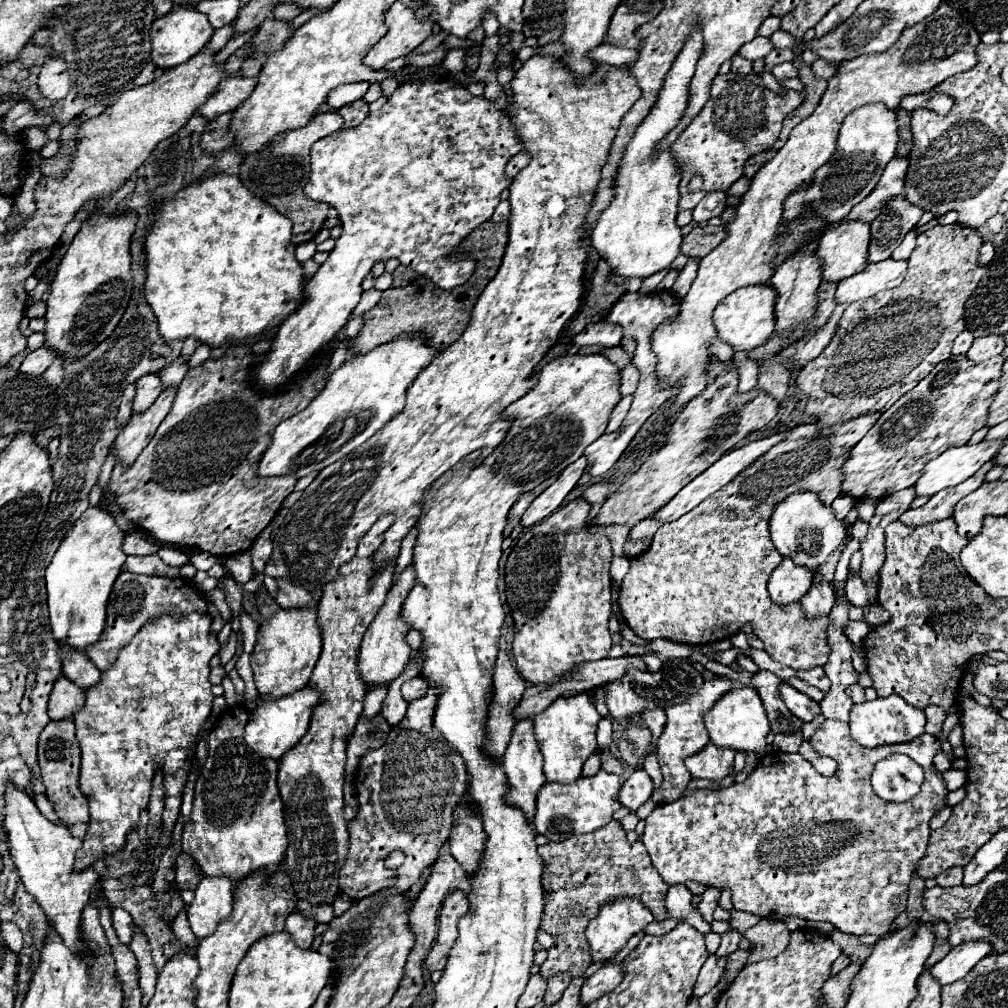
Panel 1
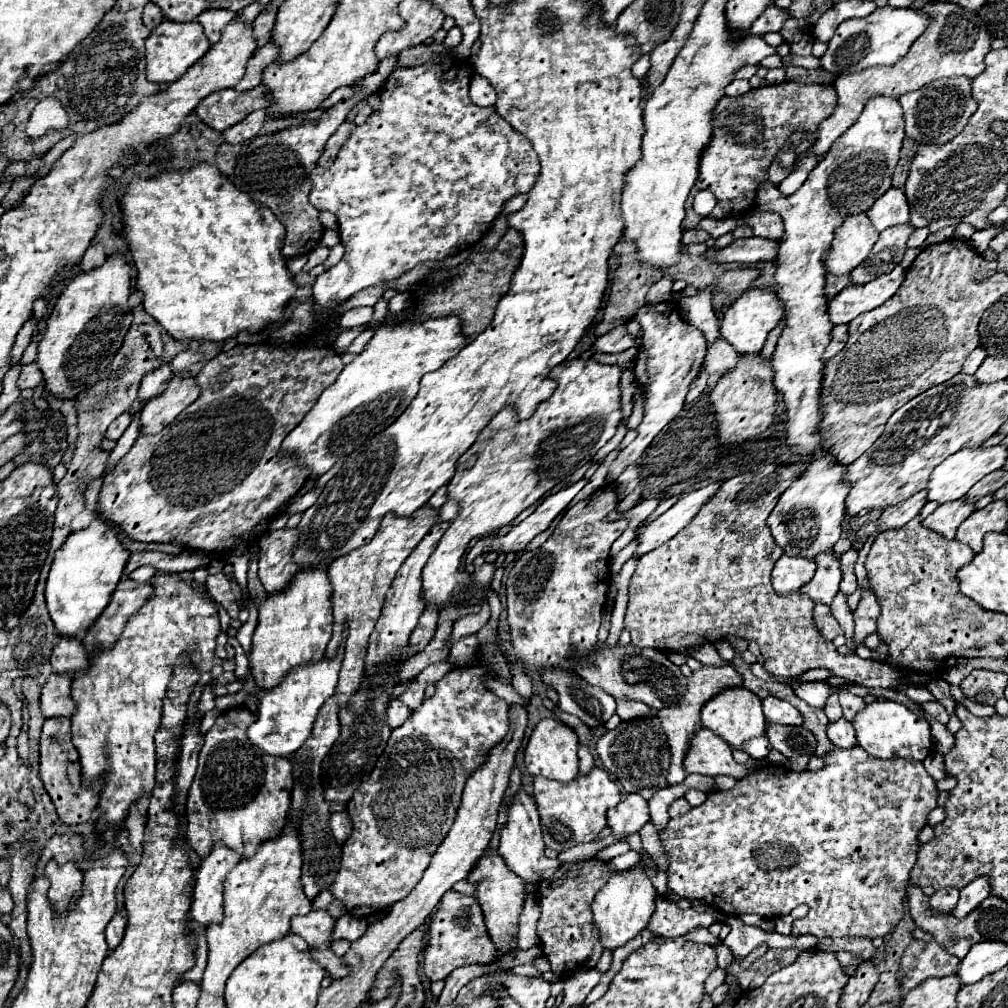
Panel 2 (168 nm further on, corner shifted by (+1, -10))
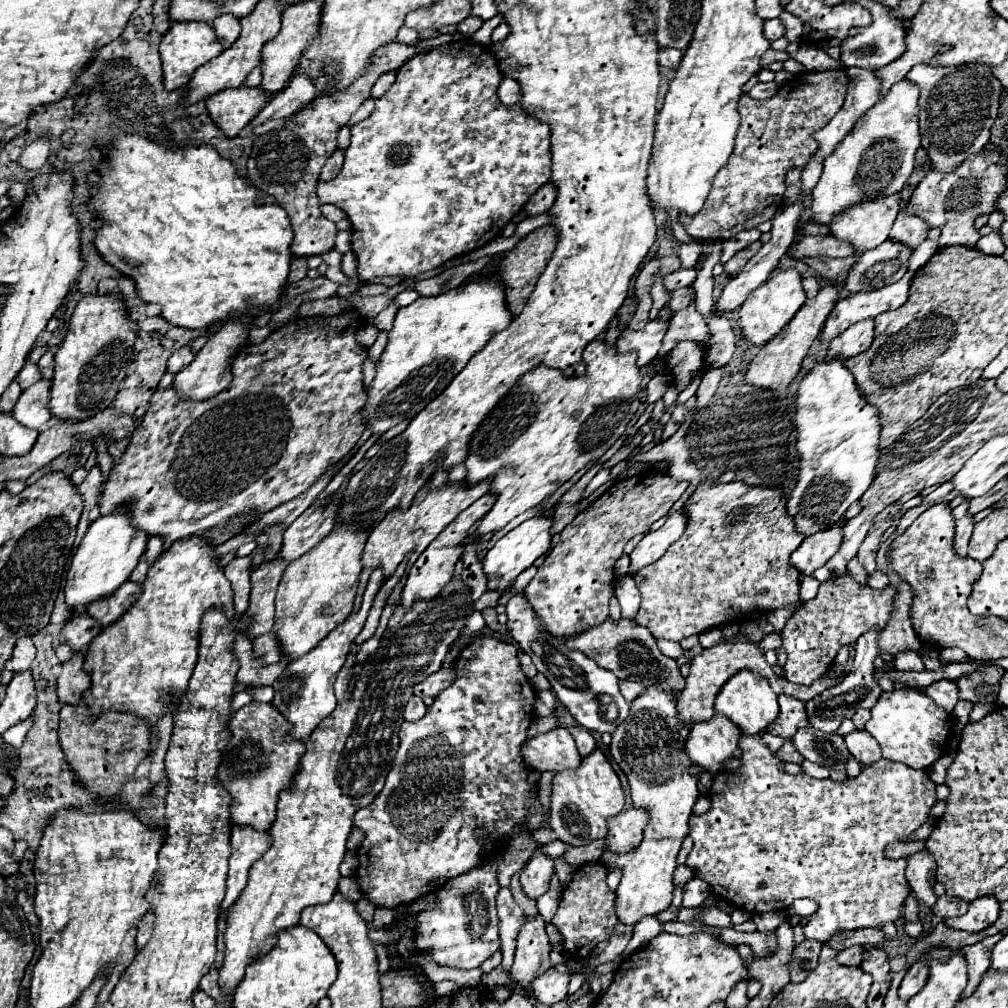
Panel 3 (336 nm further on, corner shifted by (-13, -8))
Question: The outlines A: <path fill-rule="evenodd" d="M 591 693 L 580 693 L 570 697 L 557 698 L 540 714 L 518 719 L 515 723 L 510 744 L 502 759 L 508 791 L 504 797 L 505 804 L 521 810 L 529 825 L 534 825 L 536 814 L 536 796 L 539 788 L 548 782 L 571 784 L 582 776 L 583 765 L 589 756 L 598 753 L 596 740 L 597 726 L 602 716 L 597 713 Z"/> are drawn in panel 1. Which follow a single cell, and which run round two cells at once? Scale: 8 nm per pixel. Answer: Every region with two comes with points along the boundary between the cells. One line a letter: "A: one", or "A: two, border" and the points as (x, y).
A: two, border (531, 718), (532, 731), (537, 748), (542, 756), (542, 771), (546, 780)

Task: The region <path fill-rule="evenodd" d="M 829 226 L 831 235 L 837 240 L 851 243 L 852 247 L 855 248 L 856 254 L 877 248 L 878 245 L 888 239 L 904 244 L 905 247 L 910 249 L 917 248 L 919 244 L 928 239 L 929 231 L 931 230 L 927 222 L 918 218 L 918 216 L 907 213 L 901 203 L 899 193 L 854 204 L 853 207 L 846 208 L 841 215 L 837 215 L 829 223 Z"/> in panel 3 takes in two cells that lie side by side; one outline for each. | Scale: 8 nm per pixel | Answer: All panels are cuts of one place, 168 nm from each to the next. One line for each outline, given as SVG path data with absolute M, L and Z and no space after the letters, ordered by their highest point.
M899 193L890 196L881 196L874 200L865 200L862 203L854 204L837 215L831 223L829 223L831 235L837 240L851 243L855 248L856 254L877 248L882 242L888 240L888 235L894 221L898 217L898 211L903 208Z
M903 207L898 211L898 217L890 229L888 239L913 249L928 239L930 230L931 227L927 222L918 216L910 215Z

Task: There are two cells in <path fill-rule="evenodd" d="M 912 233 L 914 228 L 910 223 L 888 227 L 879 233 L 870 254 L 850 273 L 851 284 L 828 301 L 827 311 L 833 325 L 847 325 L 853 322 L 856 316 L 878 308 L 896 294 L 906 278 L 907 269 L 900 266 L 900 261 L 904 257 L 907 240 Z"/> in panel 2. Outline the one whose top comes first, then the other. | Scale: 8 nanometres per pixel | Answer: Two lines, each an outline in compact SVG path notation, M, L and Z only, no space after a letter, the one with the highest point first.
M910 223L882 230L870 254L850 273L851 283L868 283L881 274L892 272L900 265L907 249L907 240L912 233L914 228Z
M898 265L892 272L881 274L871 282L853 284L843 288L828 301L827 311L833 325L848 324L856 316L874 310L888 301L900 289L907 269Z

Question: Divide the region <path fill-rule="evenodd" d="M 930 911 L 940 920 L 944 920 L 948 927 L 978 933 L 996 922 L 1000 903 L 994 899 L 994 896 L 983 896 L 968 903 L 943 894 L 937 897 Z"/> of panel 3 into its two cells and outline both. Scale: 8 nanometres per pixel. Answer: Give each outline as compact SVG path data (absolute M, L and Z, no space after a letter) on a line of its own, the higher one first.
M943 894L937 897L936 903L930 907L930 911L940 920L945 920L964 916L968 907L969 903L965 900Z
M983 896L969 902L969 907L962 917L945 919L947 926L956 930L978 933L996 922L1000 912L1000 903L994 896Z

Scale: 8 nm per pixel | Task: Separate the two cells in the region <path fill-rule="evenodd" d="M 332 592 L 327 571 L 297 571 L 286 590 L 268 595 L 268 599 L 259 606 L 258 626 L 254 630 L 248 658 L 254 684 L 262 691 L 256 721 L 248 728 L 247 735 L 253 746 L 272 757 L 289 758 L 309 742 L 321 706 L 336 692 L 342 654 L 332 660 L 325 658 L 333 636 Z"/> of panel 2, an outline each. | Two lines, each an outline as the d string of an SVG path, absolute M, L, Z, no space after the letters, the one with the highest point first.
M297 571L286 590L273 596L268 595L268 599L261 603L258 609L258 626L254 630L252 650L248 655L254 684L262 690L261 693L280 685L295 668L306 666L309 662L319 662L325 657L328 643L333 636L333 608L330 602L332 592L327 571Z
M342 654L332 660L323 657L319 662L299 666L289 672L273 690L261 693L256 721L247 730L248 741L272 757L283 758L291 757L296 750L309 742L321 706L336 692L341 657Z

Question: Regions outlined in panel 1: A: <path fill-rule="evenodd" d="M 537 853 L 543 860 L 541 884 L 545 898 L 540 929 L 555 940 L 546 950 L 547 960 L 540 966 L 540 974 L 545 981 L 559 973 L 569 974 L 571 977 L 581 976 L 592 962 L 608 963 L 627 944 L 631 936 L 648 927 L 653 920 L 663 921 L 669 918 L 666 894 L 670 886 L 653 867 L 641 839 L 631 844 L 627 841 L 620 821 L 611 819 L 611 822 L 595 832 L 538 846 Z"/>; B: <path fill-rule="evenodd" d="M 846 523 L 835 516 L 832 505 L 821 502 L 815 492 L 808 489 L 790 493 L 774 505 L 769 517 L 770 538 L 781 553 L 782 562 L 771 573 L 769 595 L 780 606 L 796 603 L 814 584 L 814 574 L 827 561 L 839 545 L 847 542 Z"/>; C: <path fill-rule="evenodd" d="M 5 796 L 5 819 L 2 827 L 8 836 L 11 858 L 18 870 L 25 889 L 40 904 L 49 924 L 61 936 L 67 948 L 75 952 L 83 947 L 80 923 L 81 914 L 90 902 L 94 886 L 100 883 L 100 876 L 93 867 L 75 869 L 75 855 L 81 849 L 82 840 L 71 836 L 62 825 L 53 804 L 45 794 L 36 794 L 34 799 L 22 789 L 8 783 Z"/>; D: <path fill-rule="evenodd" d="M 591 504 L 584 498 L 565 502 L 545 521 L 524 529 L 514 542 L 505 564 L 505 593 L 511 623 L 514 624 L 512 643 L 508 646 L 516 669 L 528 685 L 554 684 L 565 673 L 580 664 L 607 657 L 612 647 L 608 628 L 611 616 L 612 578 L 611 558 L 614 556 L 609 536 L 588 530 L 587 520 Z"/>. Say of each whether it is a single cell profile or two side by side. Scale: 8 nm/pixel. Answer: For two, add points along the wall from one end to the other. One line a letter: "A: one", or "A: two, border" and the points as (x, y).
A: two, border (654, 919), (636, 896), (624, 893), (610, 897), (586, 925), (585, 937), (592, 961)
B: two, border (783, 557), (790, 557), (796, 563), (805, 565), (814, 571)
C: two, border (34, 799), (36, 808), (47, 819), (61, 825)
D: one

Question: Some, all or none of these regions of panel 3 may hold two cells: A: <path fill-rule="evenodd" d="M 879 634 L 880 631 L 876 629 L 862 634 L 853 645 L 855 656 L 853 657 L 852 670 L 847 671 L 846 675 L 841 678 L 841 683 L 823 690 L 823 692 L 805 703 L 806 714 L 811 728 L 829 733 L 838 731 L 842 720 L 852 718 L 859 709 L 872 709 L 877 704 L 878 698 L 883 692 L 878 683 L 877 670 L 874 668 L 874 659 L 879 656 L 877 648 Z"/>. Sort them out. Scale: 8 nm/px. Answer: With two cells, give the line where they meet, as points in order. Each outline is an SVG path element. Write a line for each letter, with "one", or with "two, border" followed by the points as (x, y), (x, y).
A: one

